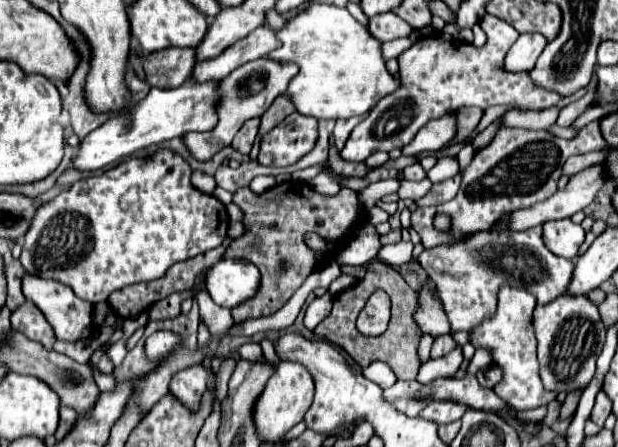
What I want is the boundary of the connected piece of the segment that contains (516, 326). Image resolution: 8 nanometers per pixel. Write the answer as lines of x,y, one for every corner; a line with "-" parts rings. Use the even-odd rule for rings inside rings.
501,287
497,293
497,311
493,317
481,321
475,329
471,329
469,343
479,349
487,349
493,357
493,363
503,371
501,381
493,387
493,391
503,397
511,407
517,411
535,409
541,405
551,403
557,393
551,393
543,389
541,377
539,377
539,363
537,363
537,339
533,333
533,309
537,305
535,295
527,293
527,289
519,287

